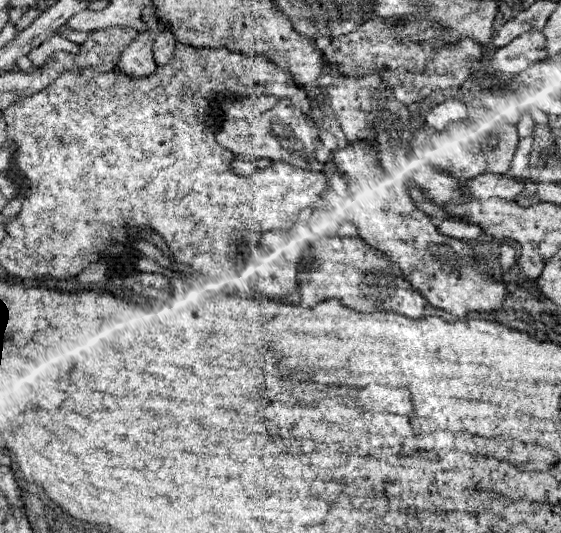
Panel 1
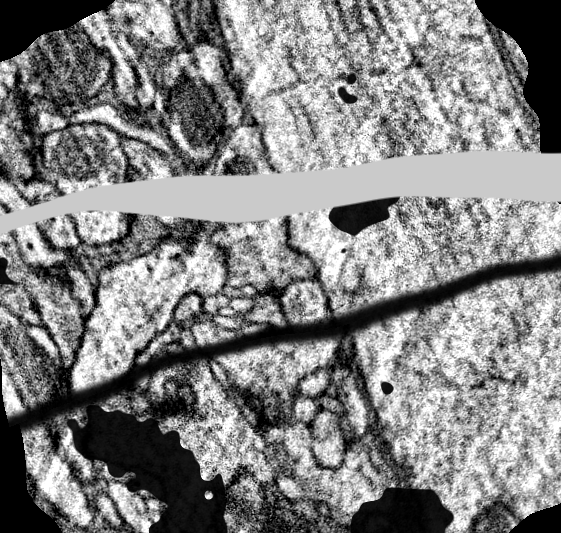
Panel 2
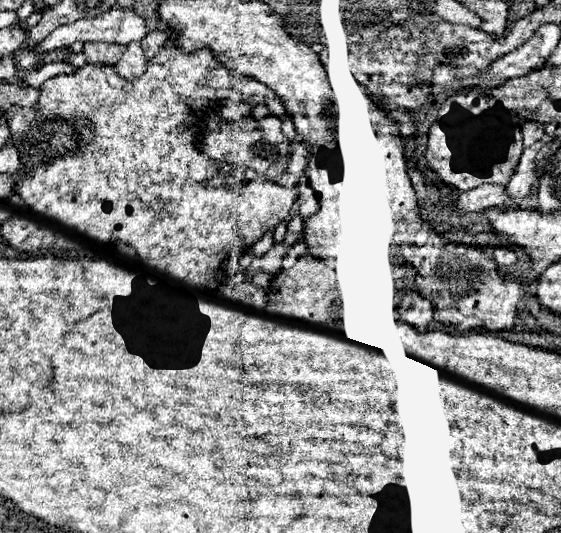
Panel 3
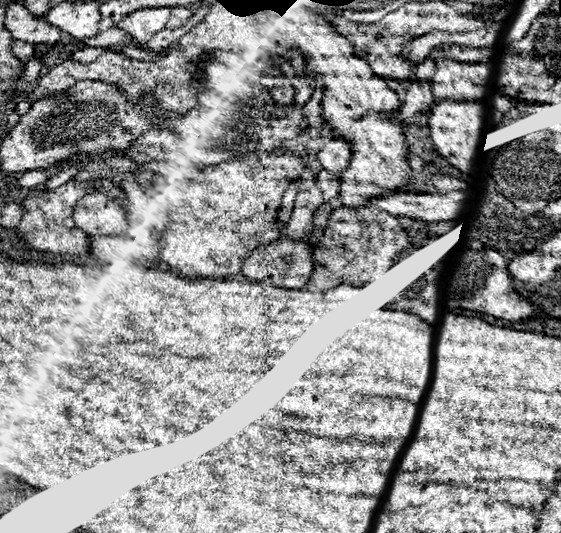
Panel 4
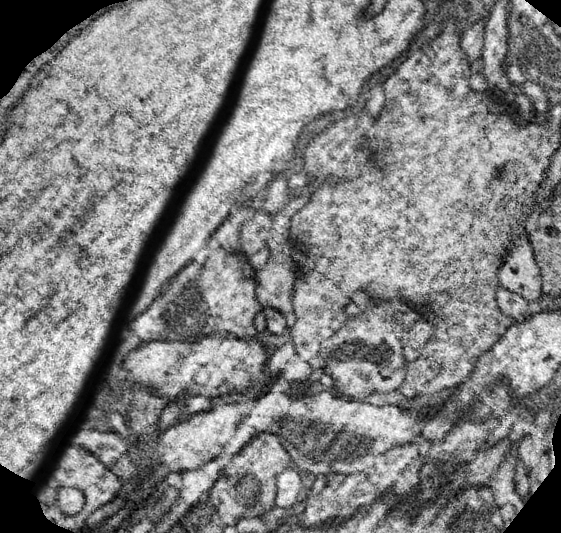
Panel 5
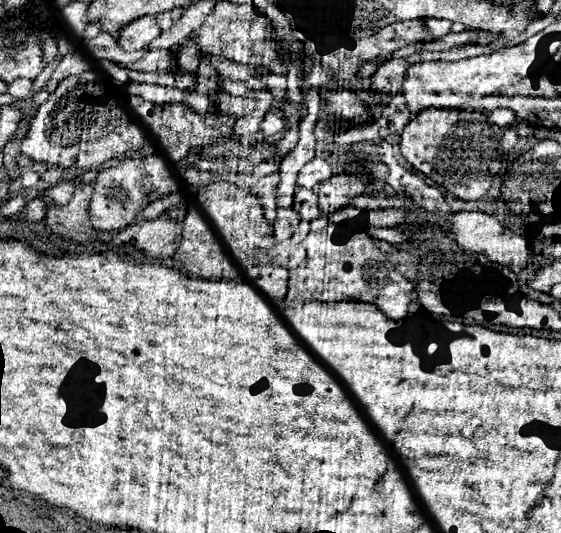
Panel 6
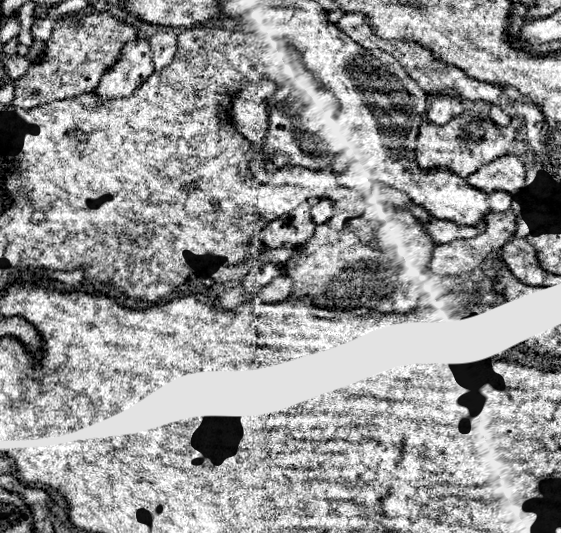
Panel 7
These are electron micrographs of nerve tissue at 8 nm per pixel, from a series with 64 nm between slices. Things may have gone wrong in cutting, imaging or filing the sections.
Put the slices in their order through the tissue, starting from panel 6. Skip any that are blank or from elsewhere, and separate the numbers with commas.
6, 4, 2, 3, 1, 5, 7

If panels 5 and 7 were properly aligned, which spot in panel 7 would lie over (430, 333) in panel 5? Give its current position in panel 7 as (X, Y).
(239, 85)

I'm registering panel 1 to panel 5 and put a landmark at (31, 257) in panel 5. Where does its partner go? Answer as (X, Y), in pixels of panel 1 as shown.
(434, 484)

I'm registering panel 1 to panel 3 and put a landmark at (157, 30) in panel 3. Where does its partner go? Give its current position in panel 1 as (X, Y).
(170, 21)

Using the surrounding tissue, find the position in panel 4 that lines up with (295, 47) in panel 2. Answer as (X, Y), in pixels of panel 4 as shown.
(460, 387)

